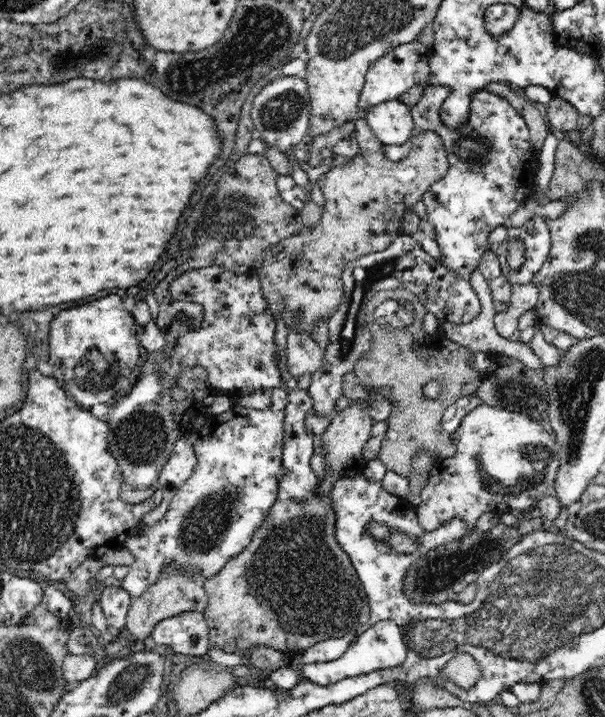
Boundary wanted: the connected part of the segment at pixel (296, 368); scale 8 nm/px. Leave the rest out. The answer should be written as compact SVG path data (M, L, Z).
M288 328L287 345L285 346L287 363L285 367L292 377L298 379L306 372L312 374L320 370L324 351L318 347L310 334L299 332L295 328Z

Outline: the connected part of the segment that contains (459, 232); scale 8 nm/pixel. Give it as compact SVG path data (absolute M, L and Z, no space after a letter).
M428 84L419 102L411 106L411 115L416 130L435 130L447 149L448 172L423 195L422 200L445 266L467 277L479 266L492 230L504 225L521 204L534 196L536 174L532 164L537 155L529 143L527 121L507 97L486 89L471 95L467 123L451 132L442 128L440 106L450 93L451 88L447 86Z

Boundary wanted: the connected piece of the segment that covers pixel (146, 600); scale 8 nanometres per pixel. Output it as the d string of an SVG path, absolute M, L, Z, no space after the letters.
M170 566L170 568L166 568L164 576L160 576L158 584L148 588L142 596L131 599L125 628L132 633L134 640L142 641L154 631L156 624L161 620L188 611L203 613L206 606L208 606L208 595L205 594L203 583L183 574L179 570L179 566Z

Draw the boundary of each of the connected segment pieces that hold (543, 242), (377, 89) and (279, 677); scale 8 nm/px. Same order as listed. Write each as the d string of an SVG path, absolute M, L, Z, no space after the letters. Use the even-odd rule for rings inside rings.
M534 215L534 217L531 220L526 221L520 227L509 227L509 228L507 228L507 232L508 232L507 239L504 240L504 242L502 242L502 244L501 244L501 268L503 269L502 273L506 276L506 281L508 281L508 283L510 283L510 284L518 284L518 283L526 284L527 282L530 282L532 280L532 277L539 271L539 269L541 268L542 264L546 261L546 258L548 257L548 254L549 254L549 251L550 251L550 248L551 248L551 239L550 239L551 230L548 227L548 225L546 225L546 219L545 218L537 216L537 215ZM511 238L515 238L515 239L519 238L519 239L521 239L523 244L525 245L525 249L526 249L525 250L525 254L524 254L525 261L524 261L524 263L522 263L522 266L520 266L520 268L518 270L517 269L516 270L511 270L511 268L509 268L509 264L507 264L506 259L505 259L505 258L508 258L508 256L509 256L509 239L511 239Z
M412 41L396 46L389 50L382 58L373 62L366 72L364 86L360 93L358 108L369 110L375 104L386 100L396 100L404 92L410 90L416 84L427 84L429 82L429 52L425 45L419 41Z
M383 620L369 626L369 629L362 634L358 634L348 646L348 652L332 662L312 662L301 669L301 672L294 671L293 667L285 665L271 672L269 678L278 687L288 691L292 689L300 680L309 678L313 686L336 684L341 679L353 678L360 674L370 674L384 668L399 666L407 659L406 640L402 636L401 627L394 621Z

